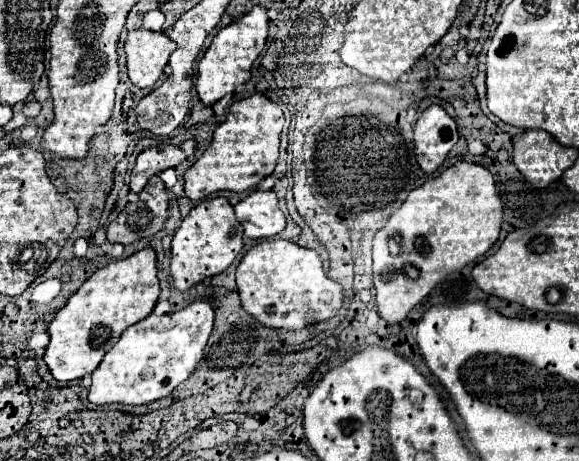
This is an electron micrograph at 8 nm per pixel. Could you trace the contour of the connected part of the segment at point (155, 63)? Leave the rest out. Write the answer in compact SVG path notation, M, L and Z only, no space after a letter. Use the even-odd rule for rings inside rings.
M135 29L125 41L129 79L137 87L153 87L161 77L169 61L169 55L177 49L165 33Z

